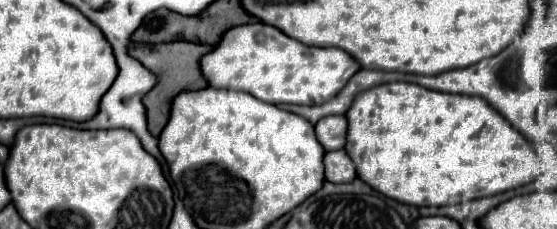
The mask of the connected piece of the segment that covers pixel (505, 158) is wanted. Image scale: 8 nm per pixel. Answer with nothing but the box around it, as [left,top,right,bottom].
[346,82,538,206]

